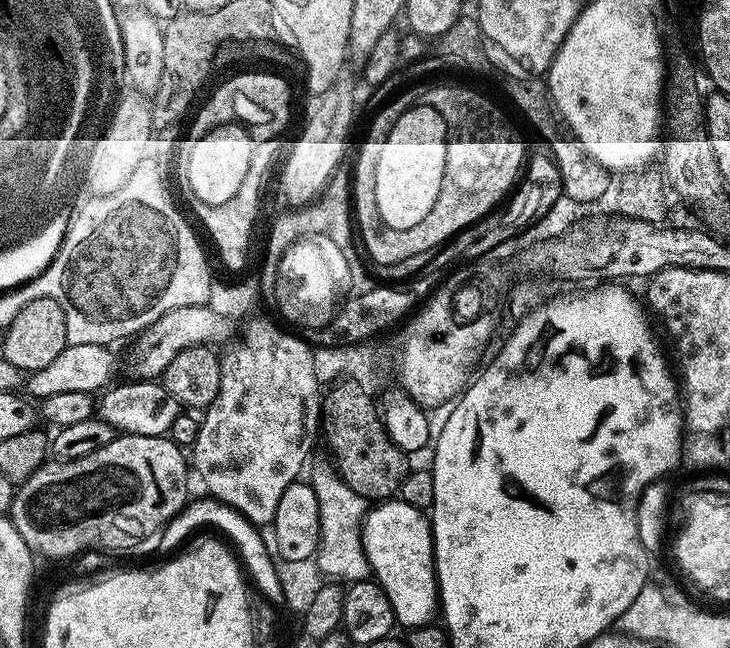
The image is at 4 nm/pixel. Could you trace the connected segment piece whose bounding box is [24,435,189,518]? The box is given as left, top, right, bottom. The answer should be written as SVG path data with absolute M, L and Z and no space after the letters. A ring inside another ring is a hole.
M167 435L163 436L130 436L123 437L124 444L113 442L102 446L94 453L88 453L77 460L63 462L45 462L30 479L24 481L27 488L40 488L40 484L52 484L52 480L64 480L64 476L76 476L76 472L88 472L88 468L96 468L96 464L128 464L128 468L136 468L136 476L168 476L168 517L171 518L184 508L188 496L188 476L184 473L186 456L181 445L175 444Z

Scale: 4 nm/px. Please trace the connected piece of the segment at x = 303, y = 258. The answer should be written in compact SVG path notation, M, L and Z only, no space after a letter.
M304 234L287 245L277 266L274 304L280 311L279 319L289 320L293 329L324 328L336 315L341 300L345 299L350 288L351 266L350 256L347 256L349 253L336 245L331 237L325 234L318 235Z

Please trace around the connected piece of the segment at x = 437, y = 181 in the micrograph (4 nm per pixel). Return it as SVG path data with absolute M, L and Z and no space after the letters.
M417 103L416 108L408 108L405 112L401 111L396 117L396 121L392 124L392 129L388 131L384 141L378 146L376 154L376 197L378 198L378 214L382 218L382 222L387 228L394 230L410 230L412 226L418 226L418 222L422 222L422 218L426 218L426 214L430 214L430 210L434 210L434 202L438 202L438 194L442 190L442 174L446 170L446 146L448 145L448 127L444 125L442 114L438 114L438 110L434 110L429 104Z

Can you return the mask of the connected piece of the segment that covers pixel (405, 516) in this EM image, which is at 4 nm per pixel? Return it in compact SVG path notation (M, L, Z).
M399 498L387 499L383 502L377 503L376 508L367 513L364 519L364 527L362 529L364 534L364 553L368 555L368 567L374 573L374 579L380 588L386 594L386 598L390 598L390 606L396 615L396 624L399 627L404 627L404 630L413 630L416 628L423 628L433 623L432 615L437 615L438 612L438 585L436 583L436 547L432 544L432 522L431 519L421 509L410 506L405 500Z

